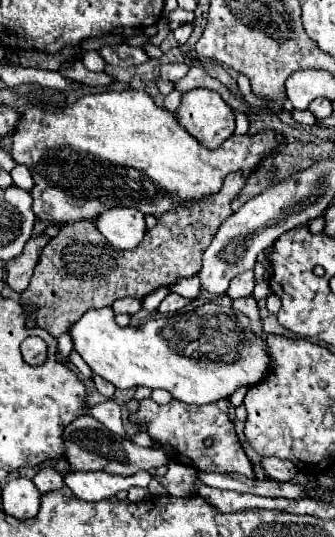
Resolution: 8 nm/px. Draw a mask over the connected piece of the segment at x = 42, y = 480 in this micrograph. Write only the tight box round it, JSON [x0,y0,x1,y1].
[32,468,64,494]

